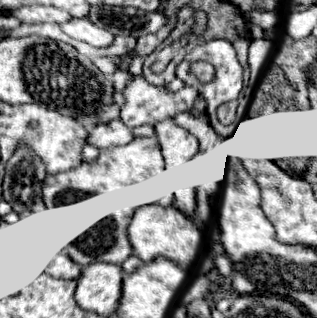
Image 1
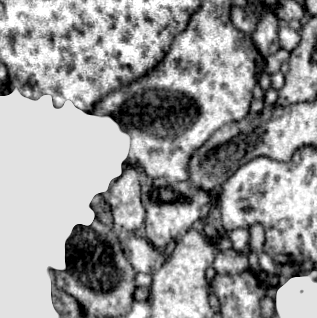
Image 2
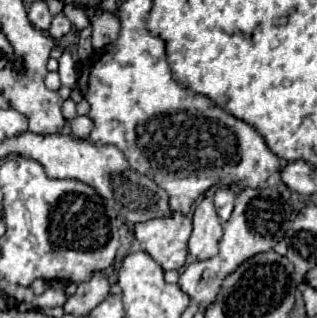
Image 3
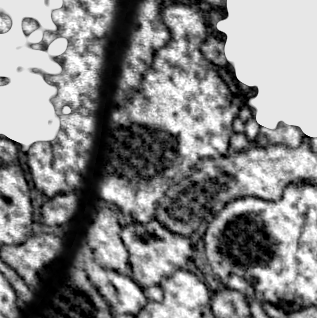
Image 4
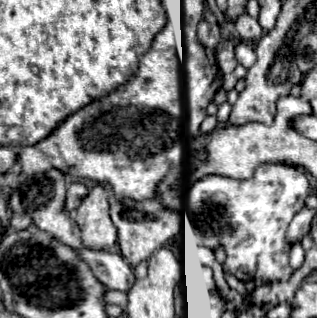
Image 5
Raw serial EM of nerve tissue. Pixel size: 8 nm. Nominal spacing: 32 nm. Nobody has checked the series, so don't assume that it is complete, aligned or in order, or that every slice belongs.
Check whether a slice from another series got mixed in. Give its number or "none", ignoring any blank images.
1

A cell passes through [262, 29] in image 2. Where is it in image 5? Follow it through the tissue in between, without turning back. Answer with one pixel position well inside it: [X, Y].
[225, 58]

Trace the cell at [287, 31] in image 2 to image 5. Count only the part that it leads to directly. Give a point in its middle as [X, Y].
[246, 56]

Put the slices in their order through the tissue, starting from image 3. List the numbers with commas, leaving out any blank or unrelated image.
3, 4, 5, 2

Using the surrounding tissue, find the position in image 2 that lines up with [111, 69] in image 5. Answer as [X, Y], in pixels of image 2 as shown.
[143, 50]

